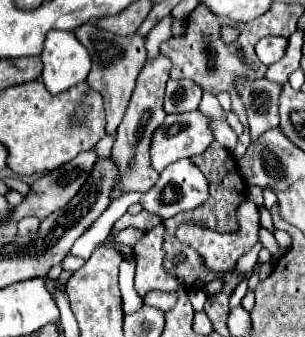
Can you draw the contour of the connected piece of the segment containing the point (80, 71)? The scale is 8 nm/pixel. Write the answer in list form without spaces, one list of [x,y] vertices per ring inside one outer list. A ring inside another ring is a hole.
[[[49,31],[41,59],[43,83],[53,95],[85,81],[91,71],[91,55],[71,31]]]

